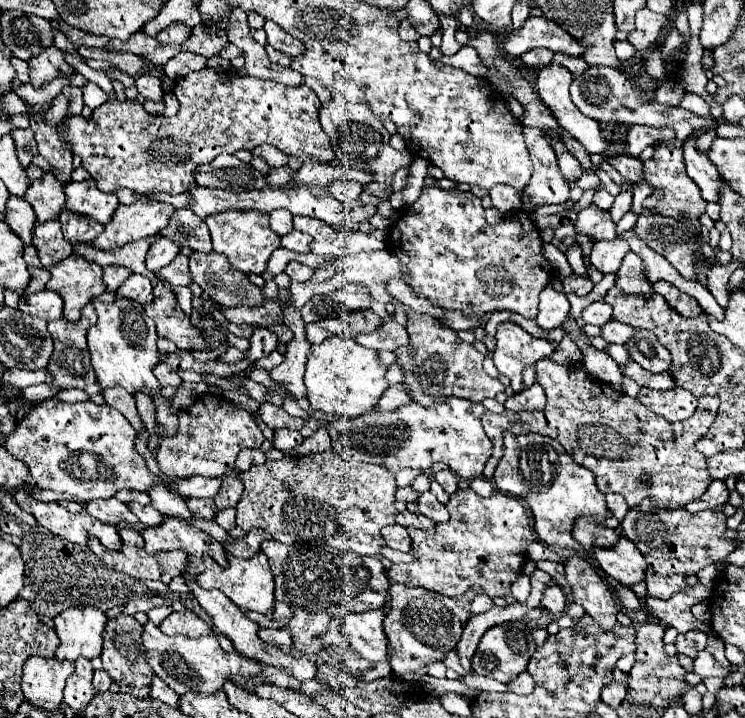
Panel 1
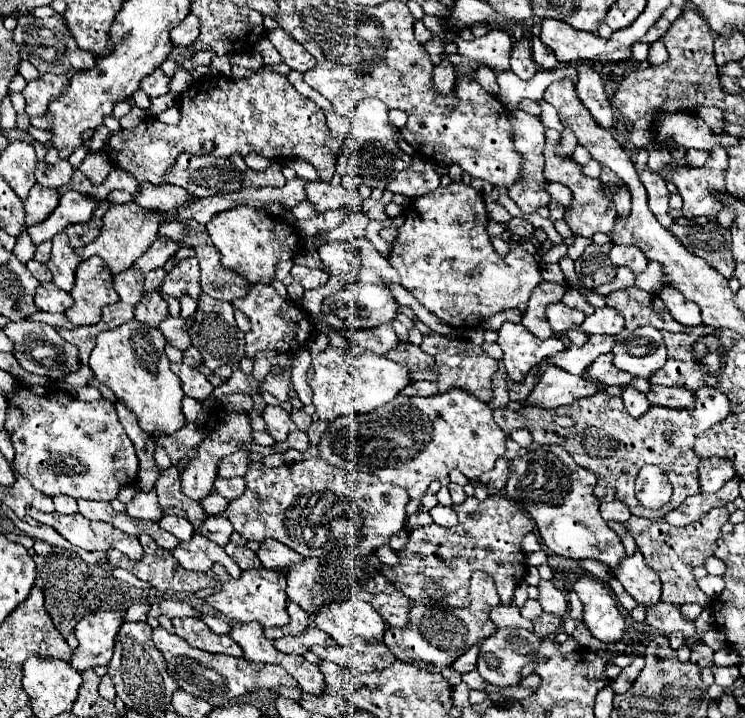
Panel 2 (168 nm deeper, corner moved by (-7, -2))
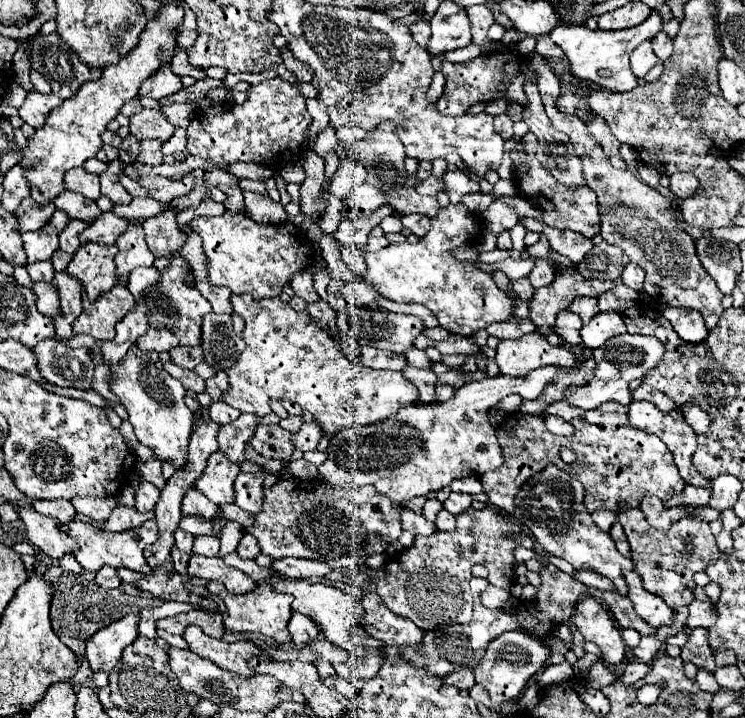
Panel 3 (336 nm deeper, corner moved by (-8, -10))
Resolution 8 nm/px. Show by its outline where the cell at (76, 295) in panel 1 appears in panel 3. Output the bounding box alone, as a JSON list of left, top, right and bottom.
[73,284,137,340]

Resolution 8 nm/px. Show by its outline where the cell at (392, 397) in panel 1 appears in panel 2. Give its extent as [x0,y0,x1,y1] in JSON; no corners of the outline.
[402,382,436,396]

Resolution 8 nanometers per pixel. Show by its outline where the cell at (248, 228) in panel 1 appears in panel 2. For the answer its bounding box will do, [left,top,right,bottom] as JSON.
[206,206,298,284]

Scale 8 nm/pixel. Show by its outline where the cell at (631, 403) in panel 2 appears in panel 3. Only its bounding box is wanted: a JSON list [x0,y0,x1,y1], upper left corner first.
[629,402,711,490]

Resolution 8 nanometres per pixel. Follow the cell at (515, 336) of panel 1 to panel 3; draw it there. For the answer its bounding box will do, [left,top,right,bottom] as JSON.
[495,332,577,378]

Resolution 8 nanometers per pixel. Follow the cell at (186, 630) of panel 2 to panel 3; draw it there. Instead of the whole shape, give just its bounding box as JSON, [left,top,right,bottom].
[183,626,273,676]

